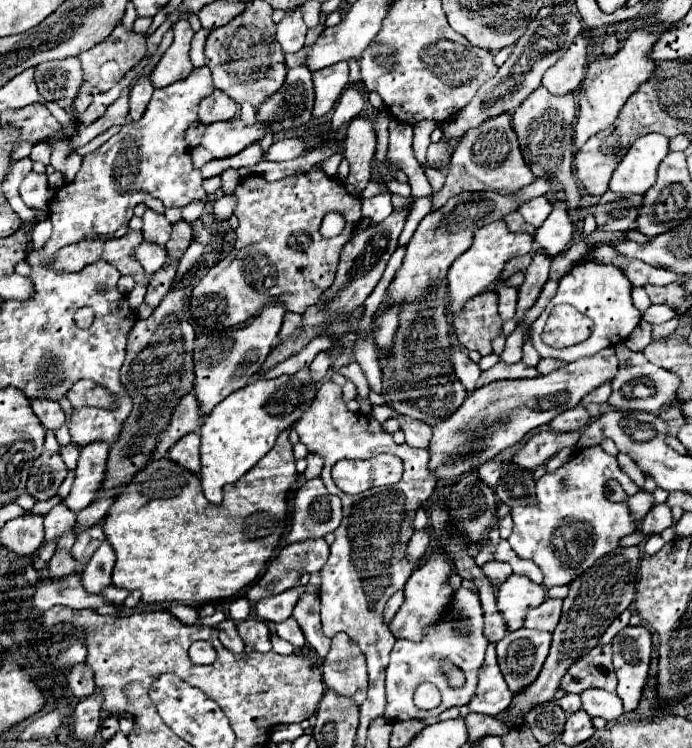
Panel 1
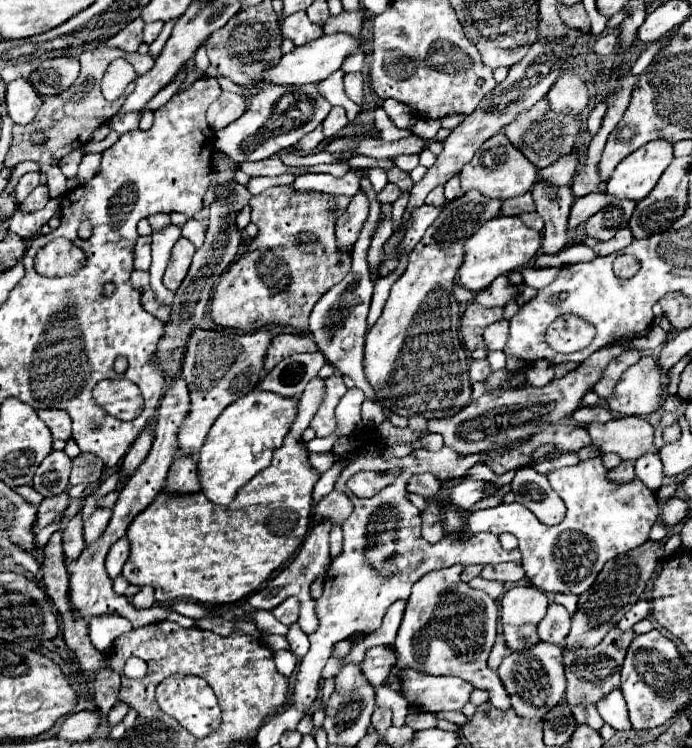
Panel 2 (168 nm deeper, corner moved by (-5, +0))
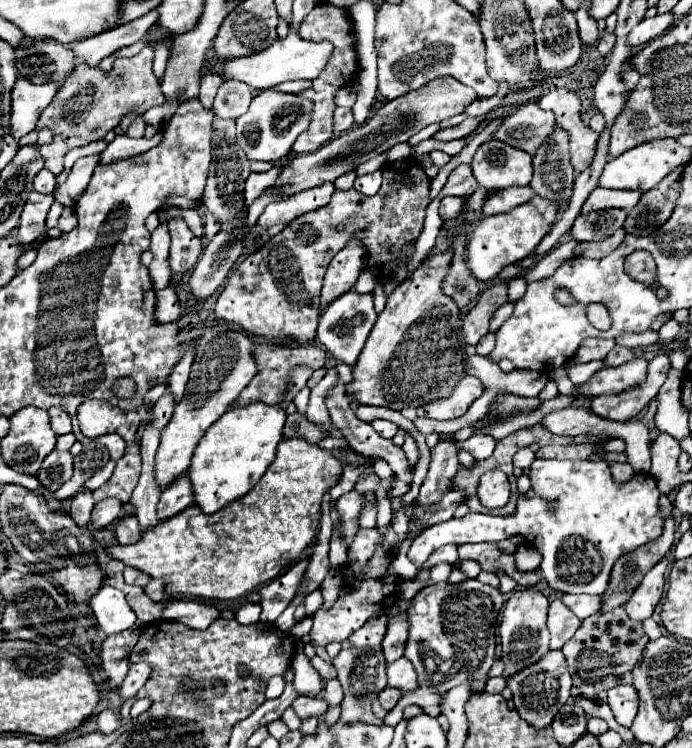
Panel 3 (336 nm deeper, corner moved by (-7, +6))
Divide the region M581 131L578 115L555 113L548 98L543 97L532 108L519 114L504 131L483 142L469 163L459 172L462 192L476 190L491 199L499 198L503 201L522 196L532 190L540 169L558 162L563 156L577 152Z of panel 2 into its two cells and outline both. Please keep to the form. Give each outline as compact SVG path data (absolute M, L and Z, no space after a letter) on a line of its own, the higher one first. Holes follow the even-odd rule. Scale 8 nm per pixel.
M548 98L536 102L532 108L519 114L504 129L504 134L509 138L511 144L521 150L525 158L533 163L539 170L547 168L553 162L558 162L559 158L577 152L579 144L579 134L582 131L578 115L572 113L555 113L548 103Z
M502 131L483 142L469 163L463 166L458 178L462 192L476 190L491 199L499 198L504 201L531 191L536 184L538 171L539 169L525 158L521 150L511 144Z

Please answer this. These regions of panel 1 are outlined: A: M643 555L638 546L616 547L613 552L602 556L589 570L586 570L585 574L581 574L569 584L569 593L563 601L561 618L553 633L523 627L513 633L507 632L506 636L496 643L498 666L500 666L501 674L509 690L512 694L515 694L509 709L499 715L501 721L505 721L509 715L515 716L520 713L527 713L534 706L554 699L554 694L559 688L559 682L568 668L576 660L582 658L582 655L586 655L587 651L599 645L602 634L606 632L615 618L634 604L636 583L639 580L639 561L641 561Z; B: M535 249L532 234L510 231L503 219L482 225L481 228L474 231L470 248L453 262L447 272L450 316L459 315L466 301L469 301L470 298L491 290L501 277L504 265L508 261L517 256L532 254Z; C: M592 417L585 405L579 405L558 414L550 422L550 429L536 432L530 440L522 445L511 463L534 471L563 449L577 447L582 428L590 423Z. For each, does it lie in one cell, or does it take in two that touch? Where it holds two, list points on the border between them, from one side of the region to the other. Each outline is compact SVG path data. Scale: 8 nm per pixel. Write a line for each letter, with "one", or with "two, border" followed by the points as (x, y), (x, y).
A: two, border (553, 633), (548, 653), (538, 676), (515, 696)
B: one
C: two, border (550, 429), (565, 431), (580, 431)

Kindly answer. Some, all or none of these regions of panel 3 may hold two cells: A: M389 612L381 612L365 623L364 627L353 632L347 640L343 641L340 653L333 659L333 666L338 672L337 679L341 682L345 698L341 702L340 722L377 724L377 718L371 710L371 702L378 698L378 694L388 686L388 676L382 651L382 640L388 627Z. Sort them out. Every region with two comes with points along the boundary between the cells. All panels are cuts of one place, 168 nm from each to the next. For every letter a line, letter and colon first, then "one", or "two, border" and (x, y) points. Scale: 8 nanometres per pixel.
A: one

